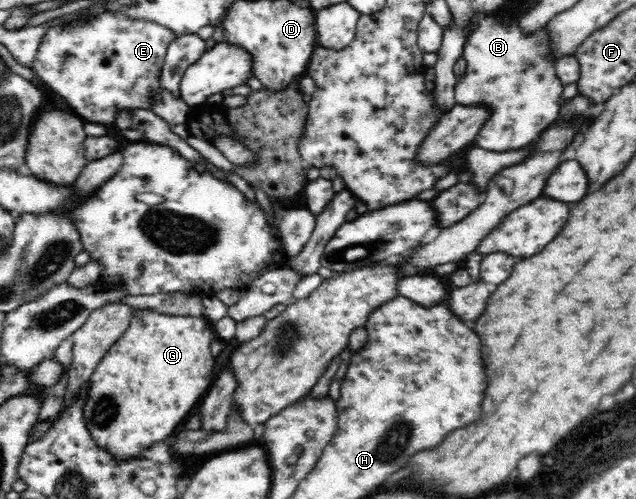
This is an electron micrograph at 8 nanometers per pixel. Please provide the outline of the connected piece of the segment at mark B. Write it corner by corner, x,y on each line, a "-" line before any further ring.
497,16
480,18
478,28
466,40
463,56
467,63
464,77
457,79
455,99
461,105
486,105
488,120
478,132
476,145
490,152
506,152
528,147
532,141
537,141
540,134
558,119
561,94
564,85
556,75
555,64
552,63
551,48
549,48
548,31
546,27
524,35
518,25
508,27

